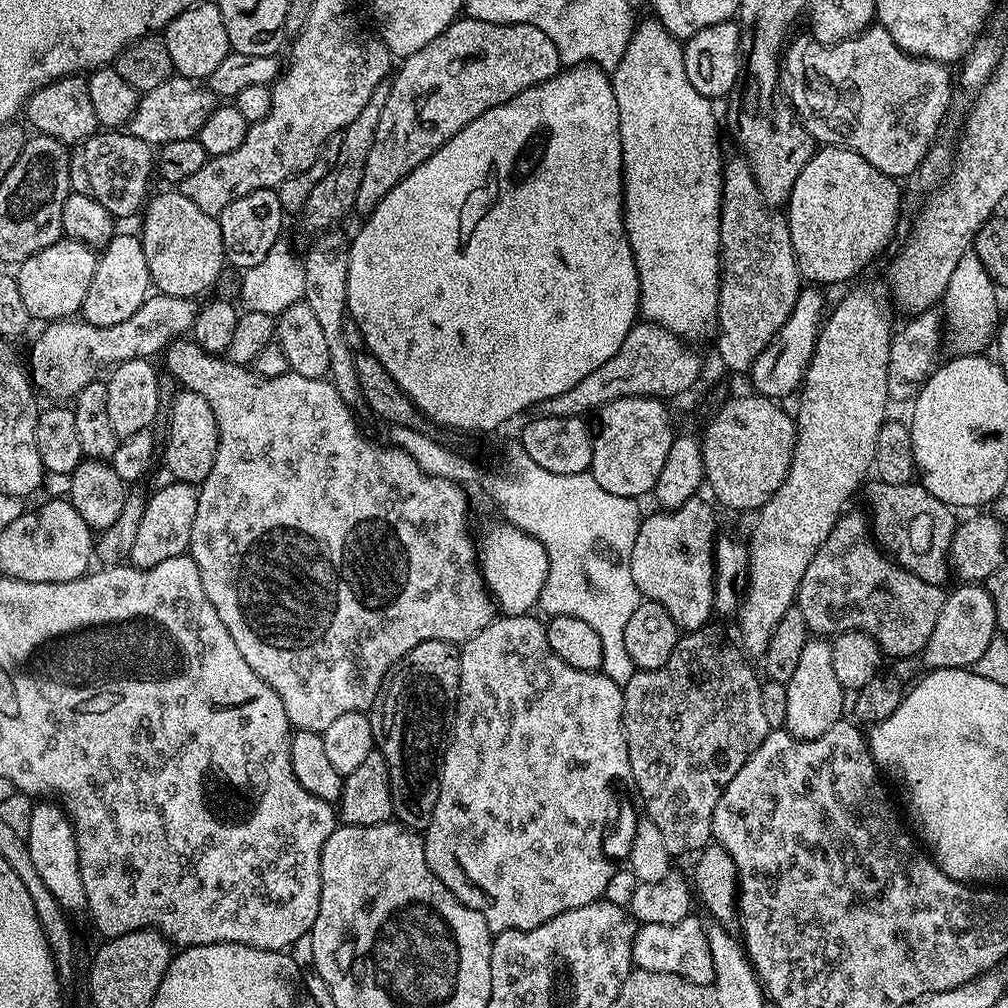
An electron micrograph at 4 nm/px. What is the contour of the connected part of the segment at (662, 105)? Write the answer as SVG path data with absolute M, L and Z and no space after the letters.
M650 18L635 25L630 42L626 46L626 54L622 54L622 62L610 73L614 102L618 102L618 130L622 138L622 166L624 167L624 229L630 242L630 250L634 254L634 262L638 270L640 283L640 316L649 324L657 324L670 330L682 340L697 342L708 331L717 327L716 307L720 293L720 203L724 193L725 157L720 157L720 128L716 125L716 112L712 109L713 101L694 90L690 79L686 76L683 62L684 44L672 36L666 26L658 19Z

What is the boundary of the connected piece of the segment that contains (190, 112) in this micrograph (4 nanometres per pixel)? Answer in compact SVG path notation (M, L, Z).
M173 74L169 80L162 82L162 86L154 86L154 90L141 95L134 114L127 122L126 131L134 138L142 138L142 142L153 146L175 140L190 140L199 137L202 122L210 118L217 106L217 97L207 87L189 80L187 76Z

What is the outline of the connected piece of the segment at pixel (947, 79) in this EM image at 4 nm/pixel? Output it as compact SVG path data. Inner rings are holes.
M870 26L837 44L824 44L811 34L794 40L782 52L782 80L786 88L788 84L786 96L792 111L812 135L813 141L820 146L854 150L862 154L870 166L882 170L887 176L911 177L922 158L926 158L933 144L937 143L936 131L952 104L954 76L948 73L951 72L949 65L904 52L879 26Z

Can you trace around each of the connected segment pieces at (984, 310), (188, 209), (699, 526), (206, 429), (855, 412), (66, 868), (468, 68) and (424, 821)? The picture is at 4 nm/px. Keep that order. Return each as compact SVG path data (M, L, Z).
M969 250L958 258L958 266L950 277L950 286L946 286L946 294L942 301L942 328L946 333L946 344L956 354L980 354L984 347L991 345L998 321L1002 313L996 305L997 285L992 283L986 266L982 266L982 258L978 258L975 250Z
M164 191L168 192L160 192L156 200L149 199L145 203L142 209L144 225L138 229L150 270L151 287L162 296L200 298L226 268L219 219L206 214L206 210L198 210L198 206L180 191Z
M697 494L690 498L690 502L682 502L682 506L671 510L656 510L653 516L645 515L640 521L638 538L634 538L634 550L630 553L630 574L634 574L634 586L641 597L663 606L666 614L674 618L677 628L684 632L705 627L711 621L708 619L713 619L714 616L716 566L712 563L712 553L718 535L717 509L707 499L705 500L703 495Z
M187 390L172 400L172 413L168 416L168 437L162 440L164 464L173 481L199 486L210 474L210 466L214 466L214 454L218 448L218 430L214 422L214 410L206 403L202 394L194 394Z
M883 283L860 284L857 288L850 289L837 302L836 309L827 313L820 326L810 366L798 389L800 405L794 408L796 445L790 470L782 486L778 486L776 493L755 513L756 525L752 528L752 537L747 537L746 540L748 579L738 609L738 644L749 657L763 657L766 646L770 646L770 634L774 634L774 626L778 626L782 614L786 614L786 610L793 608L796 603L802 574L806 574L810 558L814 558L822 542L830 538L830 530L834 530L834 526L849 507L848 499L859 490L860 483L862 488L872 472L878 430L882 430L890 407L888 363L894 327L892 328L892 320L888 317L888 308L890 309L890 296Z
M59 803L51 808L33 807L30 818L30 830L27 834L30 859L34 861L34 867L38 869L38 875L42 882L46 882L46 890L54 894L54 898L64 906L65 913L81 911L82 893L80 890L80 871L78 870L78 846L74 843L76 835L72 829L72 821L68 819L68 813Z
M461 18L449 28L442 30L434 42L422 46L418 54L403 57L404 64L395 69L390 80L390 94L386 106L382 106L382 118L378 122L378 131L374 133L374 146L370 146L370 158L366 158L366 171L362 174L362 183L358 186L358 198L355 211L361 214L372 212L402 178L406 178L415 168L422 166L430 154L434 154L462 126L474 122L486 110L502 102L510 102L522 90L535 84L546 82L562 71L558 46L538 30L538 26L525 24L495 24Z
M431 640L414 646L393 666L371 709L372 738L388 767L392 814L406 828L423 830L434 818L440 767L448 748L459 693L460 648L450 642Z

